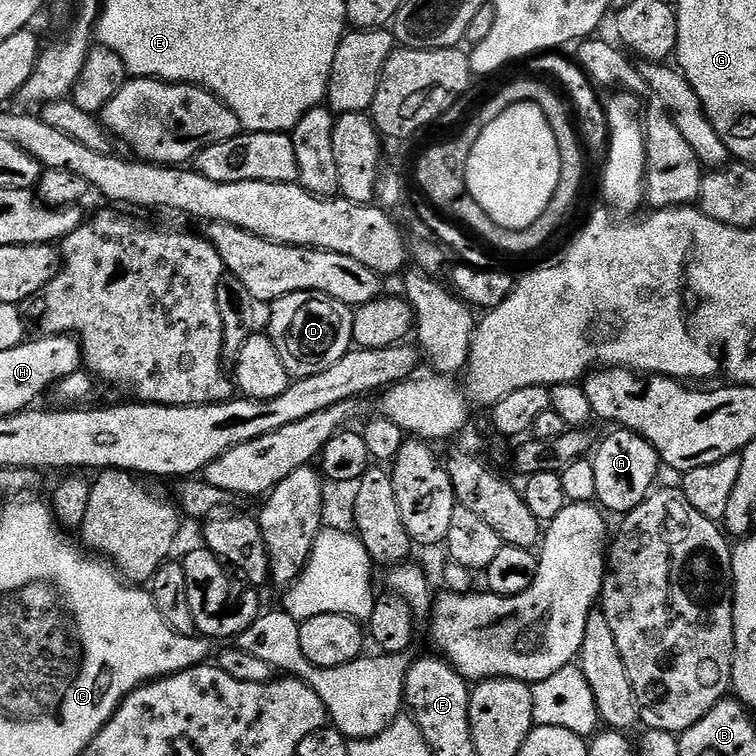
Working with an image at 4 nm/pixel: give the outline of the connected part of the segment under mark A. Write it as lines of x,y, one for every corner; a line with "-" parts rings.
628,426
616,431
620,432
610,433
601,444
599,441
595,445
594,455
591,457
594,466
594,486
596,500
603,509
609,513
612,511
627,514
633,512
646,497
652,495
657,487
656,479
660,476
662,461
655,444
651,444
639,432

